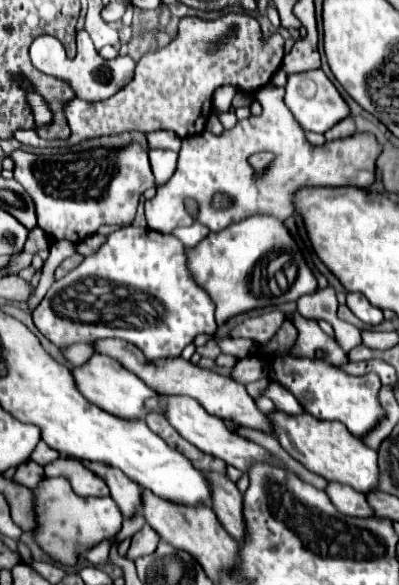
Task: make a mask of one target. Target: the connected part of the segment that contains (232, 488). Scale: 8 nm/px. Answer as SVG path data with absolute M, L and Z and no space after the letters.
M208 473L206 475L212 487L212 509L220 519L222 527L238 541L246 541L246 523L244 523L244 495L238 491L236 483L228 479L226 473Z

